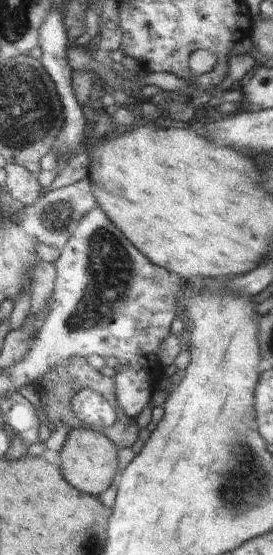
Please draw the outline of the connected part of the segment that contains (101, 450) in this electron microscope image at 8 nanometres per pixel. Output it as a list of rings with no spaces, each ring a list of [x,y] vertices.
[[[74,427],[69,429],[68,437],[59,451],[61,465],[59,469],[64,479],[72,487],[88,495],[99,496],[104,493],[110,485],[116,482],[119,473],[117,456],[118,447],[111,440],[100,432],[90,428]]]

